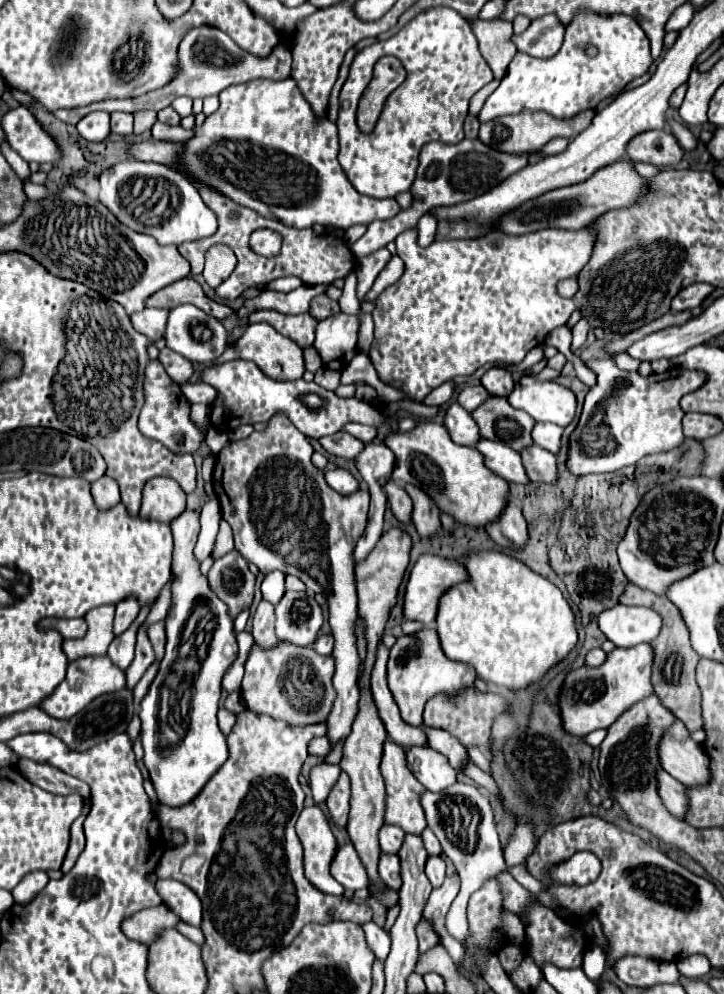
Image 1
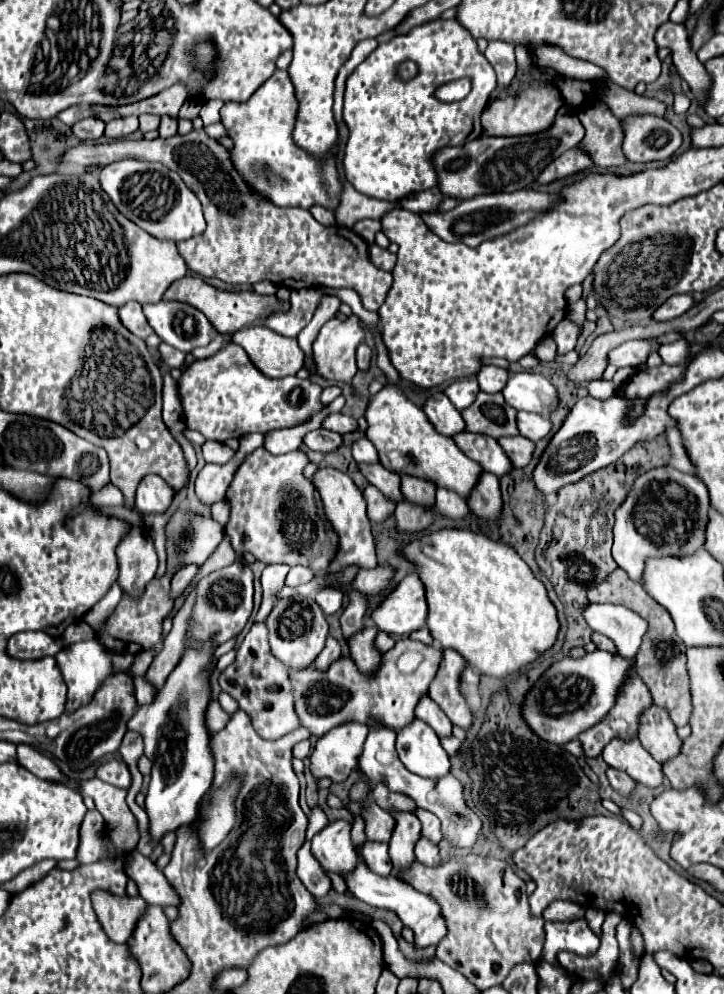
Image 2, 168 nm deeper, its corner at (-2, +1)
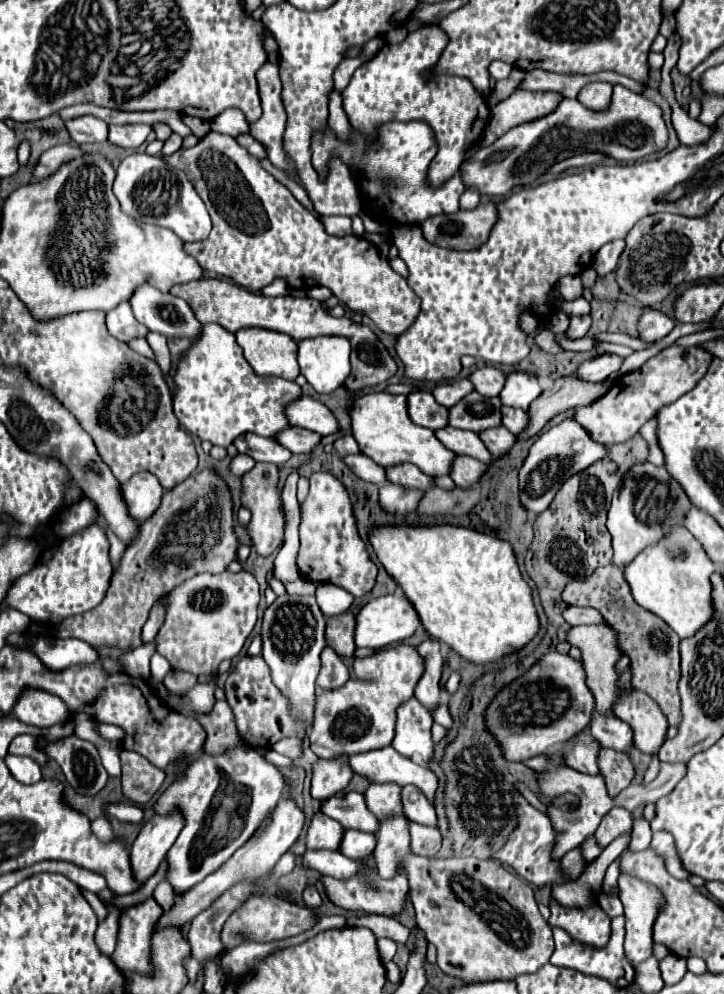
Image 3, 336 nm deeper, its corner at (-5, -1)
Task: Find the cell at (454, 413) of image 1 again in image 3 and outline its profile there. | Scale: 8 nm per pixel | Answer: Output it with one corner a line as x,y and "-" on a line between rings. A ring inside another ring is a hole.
414,391
406,399
408,415
416,425
428,429
440,429
448,425
448,409
438,405
430,391

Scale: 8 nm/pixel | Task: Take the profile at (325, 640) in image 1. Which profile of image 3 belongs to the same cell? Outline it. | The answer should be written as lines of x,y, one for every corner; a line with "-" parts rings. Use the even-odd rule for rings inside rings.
326,647
322,651
322,669
318,675
318,687
322,689
340,689
350,679
348,667
342,663
342,659
334,653
334,649

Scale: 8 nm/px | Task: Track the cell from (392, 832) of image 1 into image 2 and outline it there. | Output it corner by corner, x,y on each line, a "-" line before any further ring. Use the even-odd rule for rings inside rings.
373,799
371,803
363,809
363,819
365,819
365,835
369,841
377,843
389,843
391,833
395,829
395,819
391,813
383,811

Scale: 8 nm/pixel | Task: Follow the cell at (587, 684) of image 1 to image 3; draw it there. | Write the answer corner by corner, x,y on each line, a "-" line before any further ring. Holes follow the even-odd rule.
550,651
542,655
524,675
510,681
496,693
486,707
484,725
508,761
526,761
584,731
590,725
592,711
594,697
586,687
582,663
558,651

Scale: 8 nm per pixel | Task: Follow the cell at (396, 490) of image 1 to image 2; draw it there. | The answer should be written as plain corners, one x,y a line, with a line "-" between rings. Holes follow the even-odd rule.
359,465
359,469
363,471
363,475
367,477
367,481
371,485
375,485
387,499
391,501
401,501
403,493
401,493
401,477
395,475
393,471
387,471
383,465

